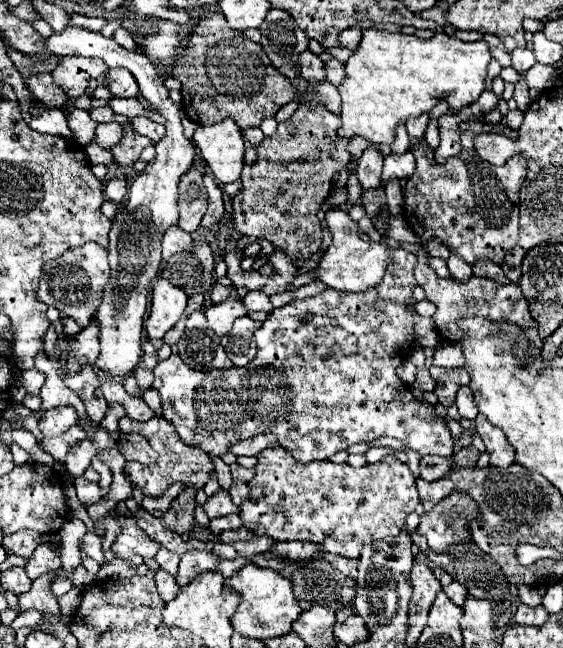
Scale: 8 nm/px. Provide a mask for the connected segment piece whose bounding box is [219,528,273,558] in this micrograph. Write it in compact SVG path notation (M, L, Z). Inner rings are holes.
M237 528L237 530L227 530L227 532L221 532L219 534L219 540L225 542L225 544L231 544L241 558L245 556L255 556L257 552L267 552L273 544L273 540L269 538L261 538L261 536L255 536L253 532L249 532L247 528Z

